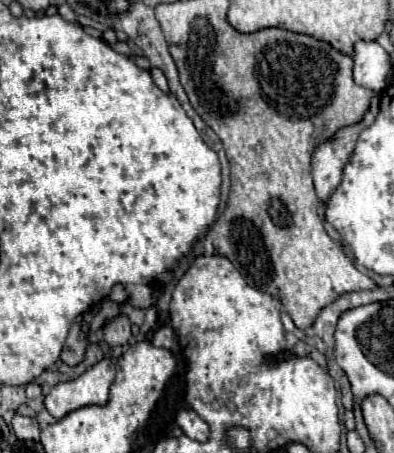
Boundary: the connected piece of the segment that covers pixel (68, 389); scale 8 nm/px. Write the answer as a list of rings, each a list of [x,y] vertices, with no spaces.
[[[101,360],[77,380],[57,384],[45,396],[45,408],[53,414],[53,418],[61,420],[69,412],[79,410],[83,406],[93,406],[93,404],[105,406],[113,382],[115,382],[115,362]]]

